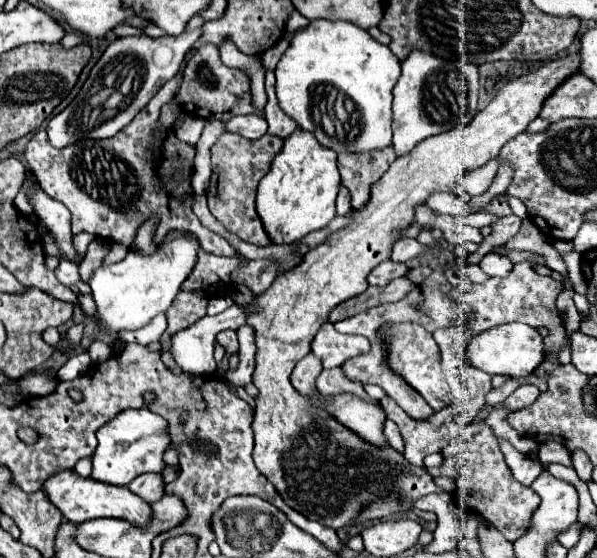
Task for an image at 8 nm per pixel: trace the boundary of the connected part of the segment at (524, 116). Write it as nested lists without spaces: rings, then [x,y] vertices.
[[[580,54],[554,58],[538,70],[502,86],[496,98],[480,110],[470,124],[422,140],[372,184],[368,202],[352,210],[354,214],[348,226],[312,248],[298,266],[282,272],[274,284],[256,298],[260,312],[248,318],[248,324],[256,332],[258,352],[254,384],[260,388],[252,424],[256,438],[254,464],[296,512],[340,530],[348,526],[368,502],[384,494],[416,500],[426,494],[442,492],[426,468],[412,466],[394,448],[366,444],[324,410],[310,406],[310,398],[298,394],[290,384],[290,374],[296,362],[310,352],[312,338],[328,320],[332,308],[368,288],[366,278],[370,270],[390,258],[398,232],[416,222],[416,206],[426,204],[428,194],[440,190],[454,192],[466,172],[482,168],[488,160],[496,158],[500,146],[524,132],[540,114],[544,100],[576,72],[580,72]]]

